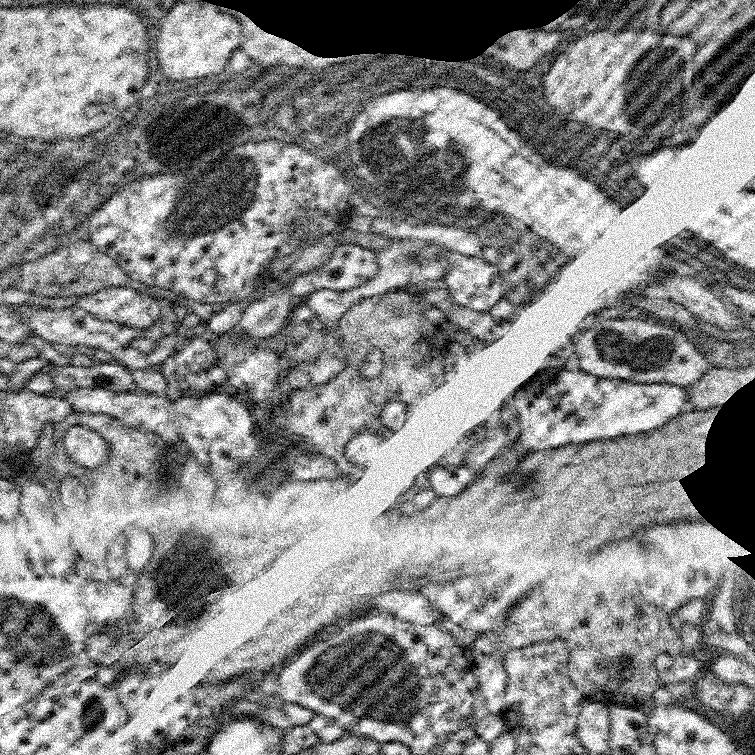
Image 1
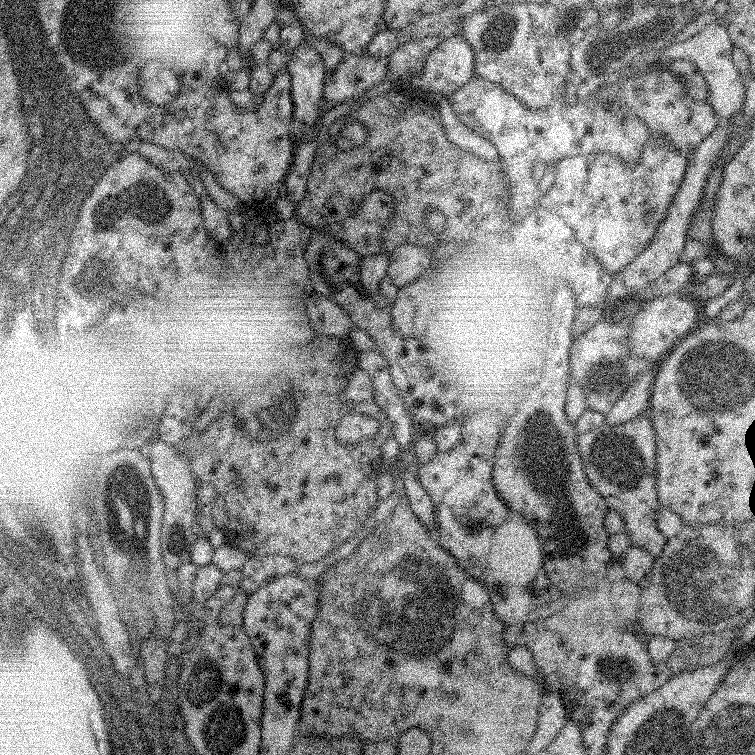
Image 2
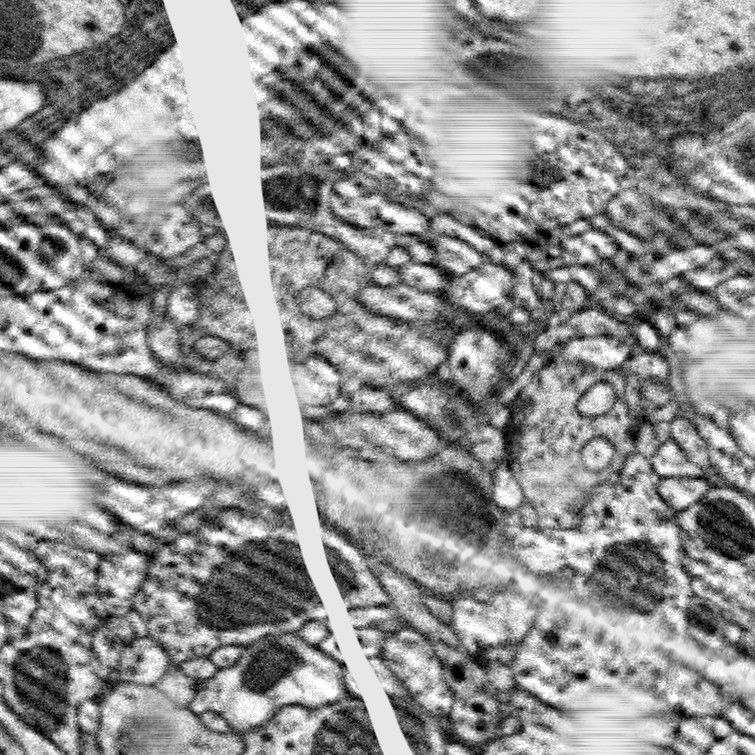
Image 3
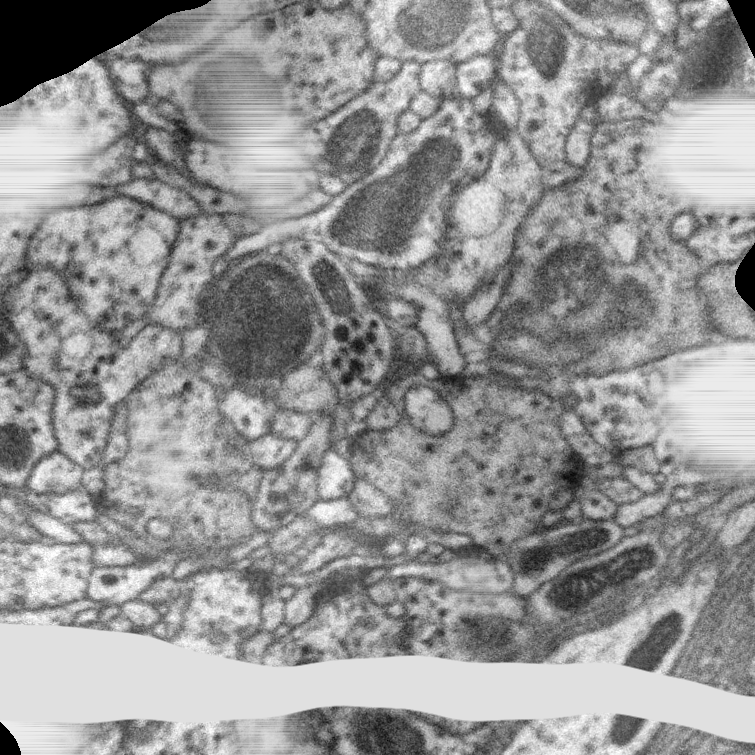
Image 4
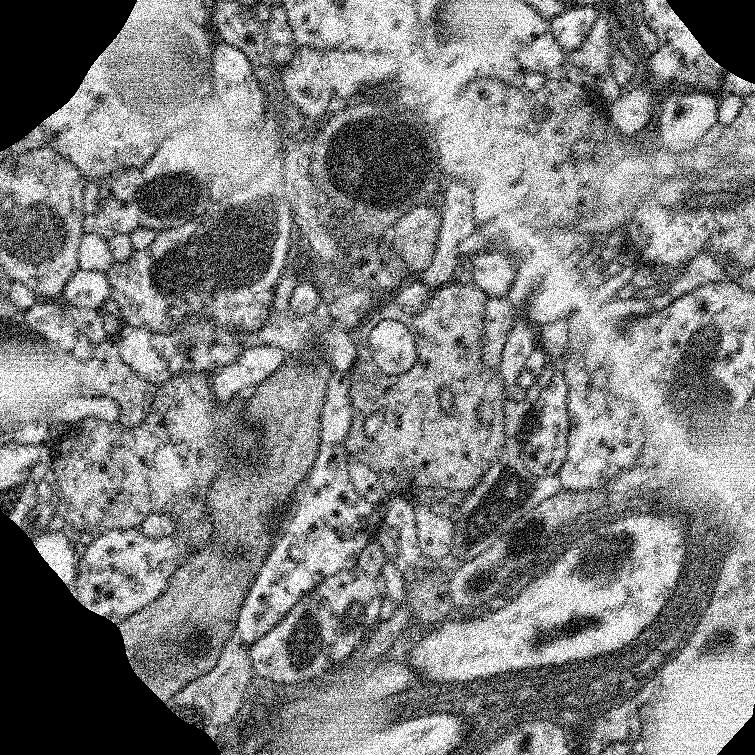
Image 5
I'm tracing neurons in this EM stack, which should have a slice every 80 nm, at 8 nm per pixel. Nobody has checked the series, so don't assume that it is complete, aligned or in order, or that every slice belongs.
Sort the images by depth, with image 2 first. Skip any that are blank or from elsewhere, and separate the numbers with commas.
2, 4, 5, 3, 1

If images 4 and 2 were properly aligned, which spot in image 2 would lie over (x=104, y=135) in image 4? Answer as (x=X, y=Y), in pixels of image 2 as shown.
(x=732, y=239)

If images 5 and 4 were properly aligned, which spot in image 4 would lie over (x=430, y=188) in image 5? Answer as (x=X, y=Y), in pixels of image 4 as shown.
(x=269, y=384)

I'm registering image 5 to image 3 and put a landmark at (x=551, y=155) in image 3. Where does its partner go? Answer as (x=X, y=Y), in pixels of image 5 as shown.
(x=720, y=356)

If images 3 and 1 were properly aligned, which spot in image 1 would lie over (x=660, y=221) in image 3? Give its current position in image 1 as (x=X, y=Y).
(x=49, y=276)

